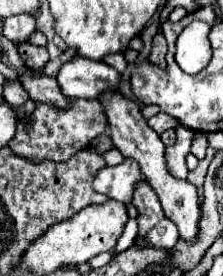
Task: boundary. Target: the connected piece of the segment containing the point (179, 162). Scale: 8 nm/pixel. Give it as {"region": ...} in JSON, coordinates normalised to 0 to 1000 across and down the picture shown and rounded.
{"region":[[[821,453],[789,460],[785,475],[794,489],[785,525],[744,533],[740,540],[749,605],[767,612],[767,627],[776,627],[794,649],[839,649],[848,612],[839,612],[830,569],[852,554],[874,478]]]}

